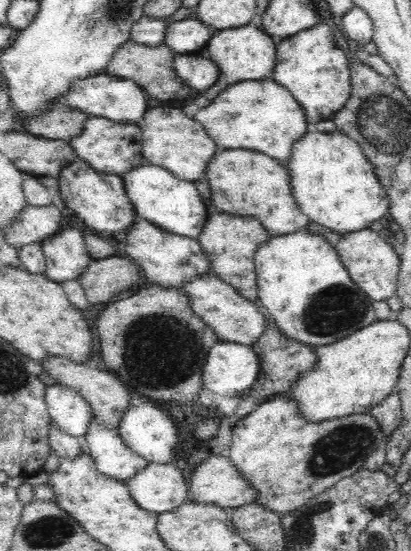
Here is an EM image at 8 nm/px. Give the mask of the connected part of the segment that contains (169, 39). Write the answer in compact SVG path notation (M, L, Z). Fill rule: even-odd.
M194 16L179 21L170 21L163 44L176 54L197 54L206 47L214 30Z

